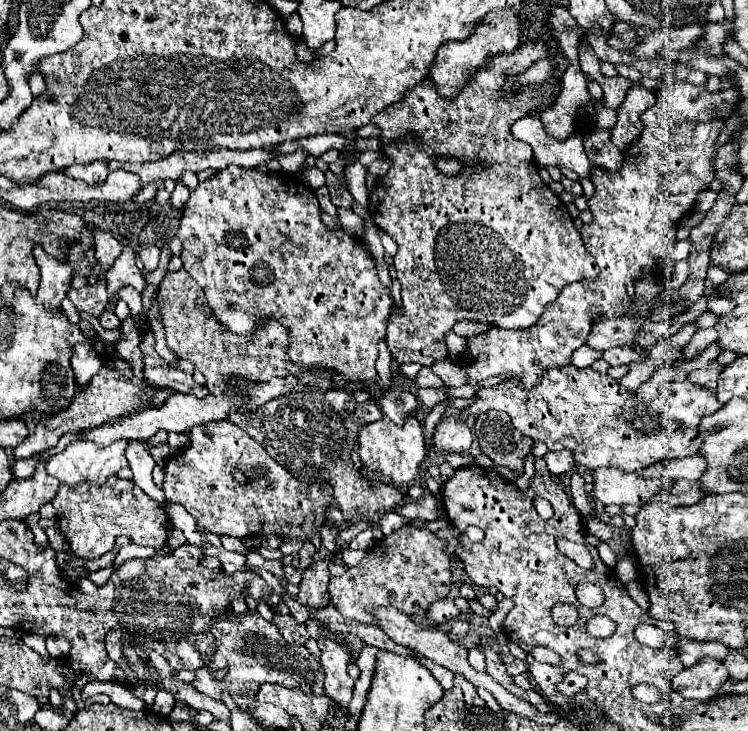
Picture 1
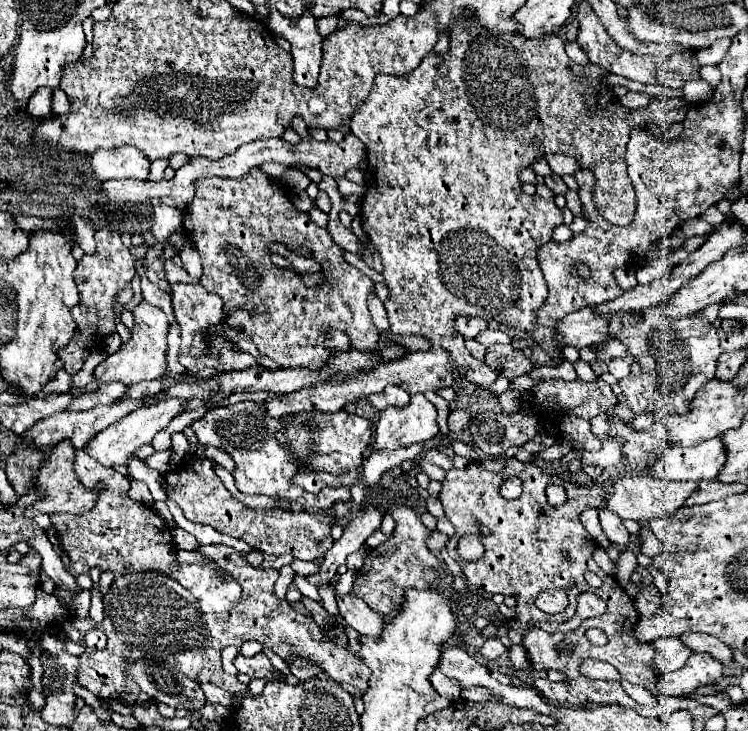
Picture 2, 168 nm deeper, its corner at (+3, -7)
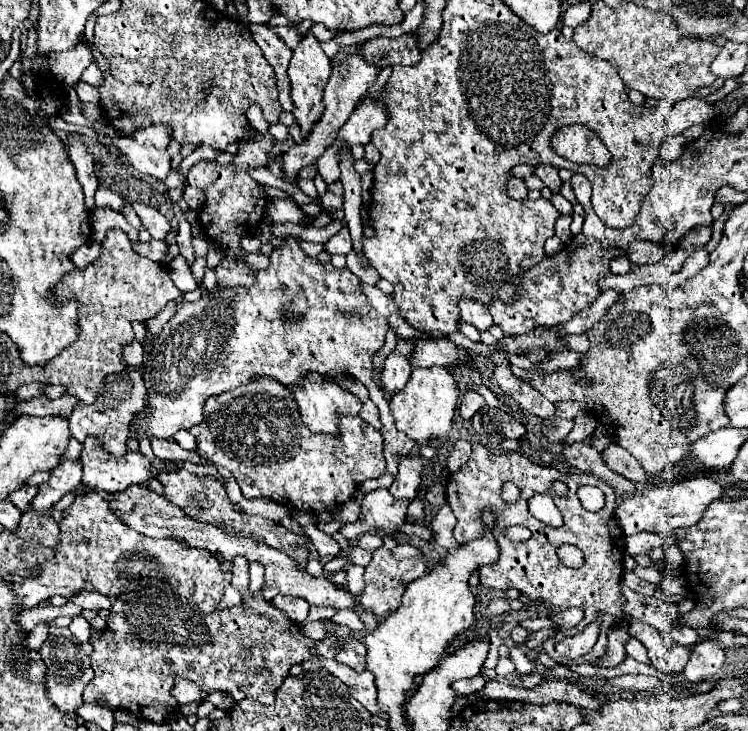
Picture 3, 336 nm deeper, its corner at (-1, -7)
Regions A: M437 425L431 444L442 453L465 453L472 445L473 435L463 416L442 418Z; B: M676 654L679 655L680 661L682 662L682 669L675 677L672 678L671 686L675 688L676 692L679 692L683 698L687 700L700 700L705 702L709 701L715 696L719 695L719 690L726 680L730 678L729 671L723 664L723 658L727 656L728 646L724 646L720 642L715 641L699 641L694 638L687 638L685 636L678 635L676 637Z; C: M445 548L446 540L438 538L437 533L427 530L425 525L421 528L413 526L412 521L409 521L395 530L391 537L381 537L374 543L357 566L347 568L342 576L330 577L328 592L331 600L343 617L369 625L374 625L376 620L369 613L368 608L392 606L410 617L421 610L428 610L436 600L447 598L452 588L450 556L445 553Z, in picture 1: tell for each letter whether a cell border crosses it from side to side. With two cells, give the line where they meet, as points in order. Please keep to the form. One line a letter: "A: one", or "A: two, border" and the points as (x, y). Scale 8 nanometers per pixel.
A: one
B: two, border (721, 661), (717, 657), (704, 656), (692, 665), (682, 667)
C: one

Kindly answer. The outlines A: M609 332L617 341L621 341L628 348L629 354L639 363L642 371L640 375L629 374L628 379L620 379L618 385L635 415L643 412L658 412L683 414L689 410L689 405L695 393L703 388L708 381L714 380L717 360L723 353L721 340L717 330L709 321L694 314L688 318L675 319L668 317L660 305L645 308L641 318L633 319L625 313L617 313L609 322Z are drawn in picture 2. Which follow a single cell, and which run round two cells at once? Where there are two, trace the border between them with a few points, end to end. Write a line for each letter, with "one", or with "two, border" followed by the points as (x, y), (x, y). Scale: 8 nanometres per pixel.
A: one

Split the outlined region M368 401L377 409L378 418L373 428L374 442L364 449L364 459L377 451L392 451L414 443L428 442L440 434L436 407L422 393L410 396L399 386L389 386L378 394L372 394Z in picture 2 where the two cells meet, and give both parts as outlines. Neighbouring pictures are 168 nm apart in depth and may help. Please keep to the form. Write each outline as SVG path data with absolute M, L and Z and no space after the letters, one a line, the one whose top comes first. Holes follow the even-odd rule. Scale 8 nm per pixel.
M399 386L386 387L380 393L368 397L368 401L370 401L373 408L377 409L378 413L390 407L405 407L409 404L410 399L410 394Z
M422 393L411 395L410 402L405 407L390 407L378 413L373 428L374 442L364 449L362 457L366 459L377 451L392 451L414 443L428 442L440 434L438 426L436 407Z

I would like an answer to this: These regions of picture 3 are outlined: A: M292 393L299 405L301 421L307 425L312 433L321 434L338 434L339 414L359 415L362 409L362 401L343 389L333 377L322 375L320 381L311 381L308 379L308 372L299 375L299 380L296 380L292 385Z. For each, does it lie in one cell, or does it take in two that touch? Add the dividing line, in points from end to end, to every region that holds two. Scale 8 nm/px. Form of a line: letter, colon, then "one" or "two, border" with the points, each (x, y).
A: one

